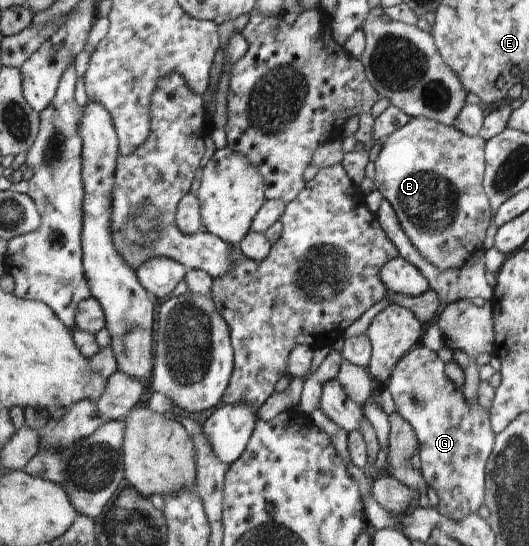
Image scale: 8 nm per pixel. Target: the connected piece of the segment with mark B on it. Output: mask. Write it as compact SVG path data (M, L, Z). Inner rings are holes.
M414 116L382 140L380 153L374 163L374 189L382 193L396 212L397 220L410 243L420 255L440 271L458 270L478 252L492 223L489 199L483 190L485 172L485 143L478 136L467 136L459 129L445 126L424 116Z

